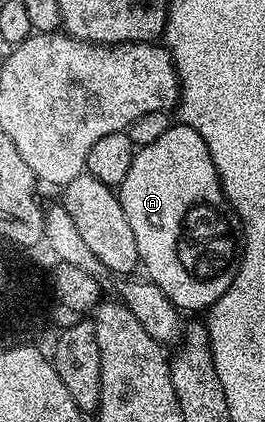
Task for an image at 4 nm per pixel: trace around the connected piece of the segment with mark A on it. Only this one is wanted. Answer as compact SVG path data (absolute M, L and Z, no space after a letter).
M181 122L171 123L170 128L164 130L164 134L160 134L160 138L156 138L156 142L148 142L148 146L137 149L132 158L132 166L128 169L124 182L118 185L116 191L120 206L124 210L124 218L128 218L128 226L131 228L133 236L136 237L138 259L141 267L143 269L146 267L147 273L145 272L145 275L151 284L160 286L160 290L164 290L164 294L168 294L171 302L183 313L198 312L201 308L202 311L208 310L234 285L234 280L238 276L238 264L242 261L242 253L244 251L242 224L234 212L234 207L226 200L226 195L220 182L220 174L216 170L216 162L212 162L212 154L208 154L208 146L205 144L204 138L200 138L200 134L196 134L196 130L192 130L192 126Z

